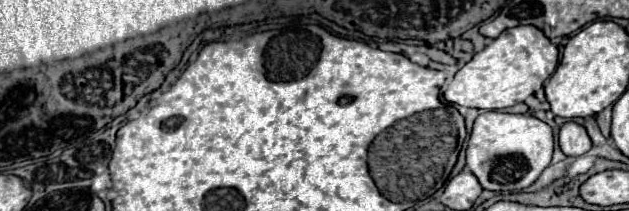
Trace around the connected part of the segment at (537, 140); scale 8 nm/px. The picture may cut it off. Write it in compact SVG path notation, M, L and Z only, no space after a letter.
M486 111L474 121L474 129L466 147L466 165L484 189L518 193L530 187L550 165L552 149L554 135L548 123L532 115Z

